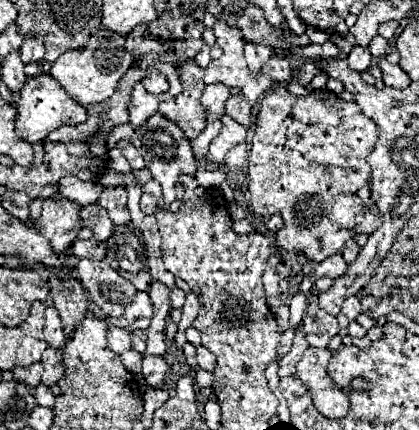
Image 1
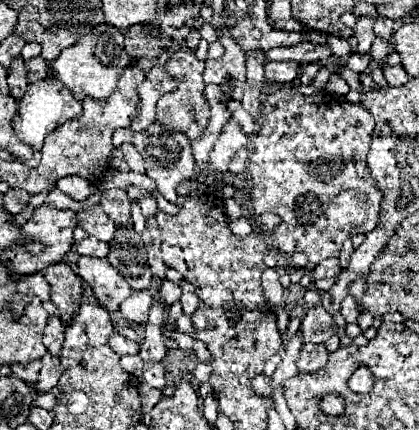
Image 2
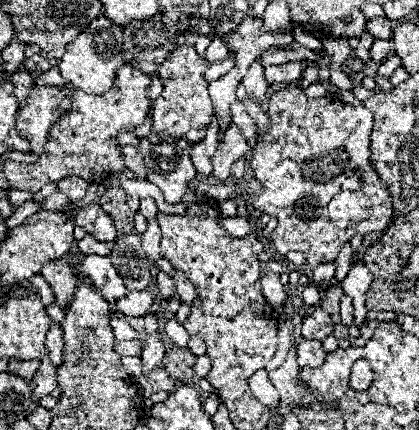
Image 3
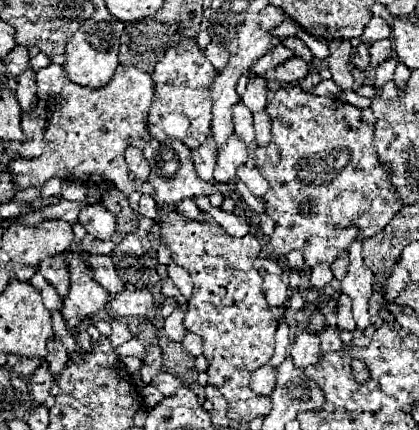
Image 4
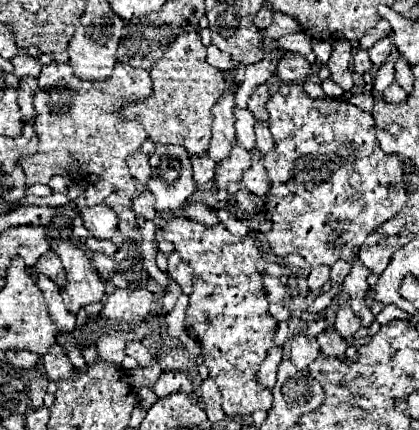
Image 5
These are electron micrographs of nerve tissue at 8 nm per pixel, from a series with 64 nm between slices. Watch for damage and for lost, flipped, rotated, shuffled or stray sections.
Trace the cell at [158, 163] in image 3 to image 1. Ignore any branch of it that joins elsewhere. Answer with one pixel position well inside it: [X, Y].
[166, 151]

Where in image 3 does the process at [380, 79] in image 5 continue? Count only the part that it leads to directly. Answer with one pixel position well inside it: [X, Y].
[393, 63]

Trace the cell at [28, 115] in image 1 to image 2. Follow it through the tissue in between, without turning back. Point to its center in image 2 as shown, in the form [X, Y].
[46, 105]

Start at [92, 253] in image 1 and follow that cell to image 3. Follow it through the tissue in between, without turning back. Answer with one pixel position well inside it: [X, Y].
[87, 246]

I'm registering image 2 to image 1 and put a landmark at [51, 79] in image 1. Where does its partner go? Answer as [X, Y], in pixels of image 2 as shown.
[51, 79]

